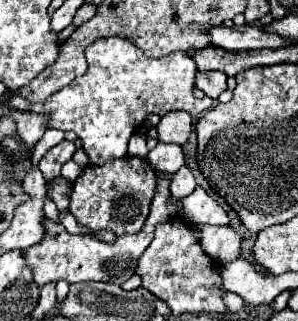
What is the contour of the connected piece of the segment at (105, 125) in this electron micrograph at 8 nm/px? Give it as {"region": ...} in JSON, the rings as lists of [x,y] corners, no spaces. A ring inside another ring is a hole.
{"region":[[[103,37],[87,47],[87,63],[89,69],[85,75],[73,79],[73,83],[51,95],[45,103],[33,103],[27,109],[43,115],[49,113],[49,127],[75,131],[93,165],[125,157],[131,133],[149,113],[163,117],[179,109],[193,115],[191,107],[195,107],[197,115],[201,115],[213,103],[211,97],[197,99],[193,95],[197,67],[189,55],[179,51],[163,57],[147,57],[123,37]]]}

